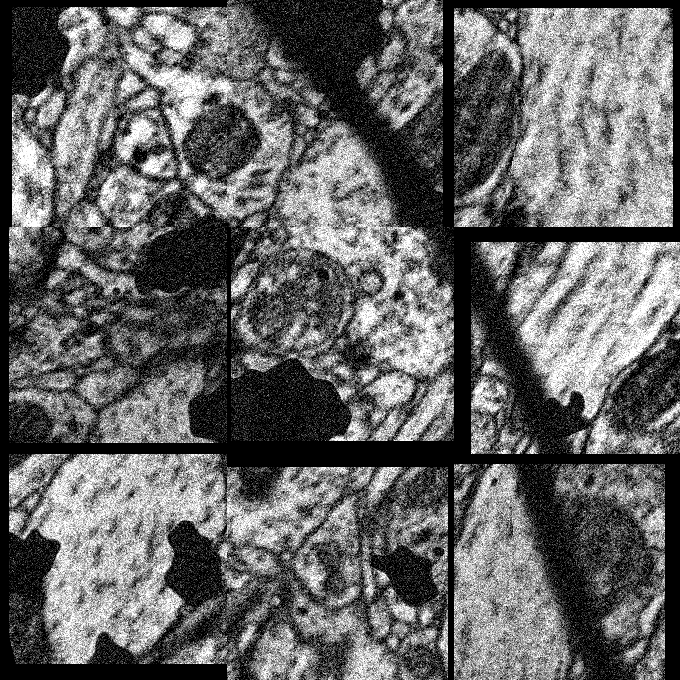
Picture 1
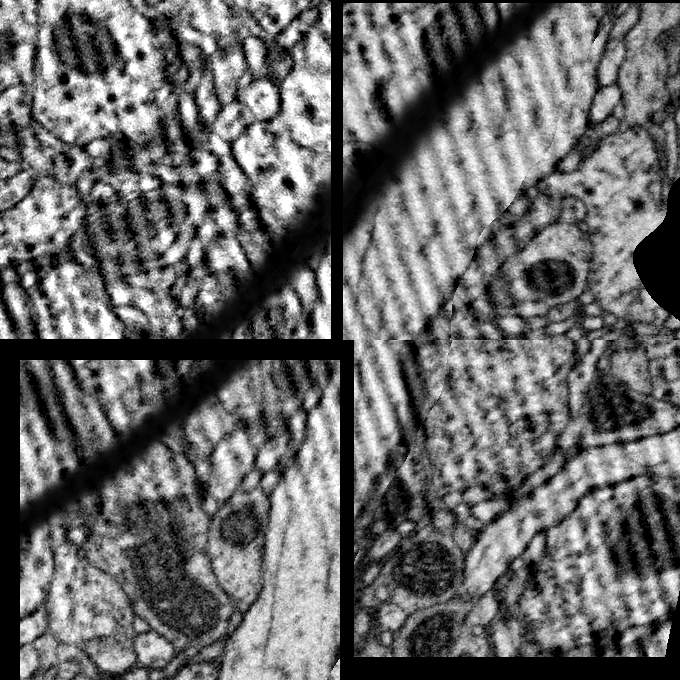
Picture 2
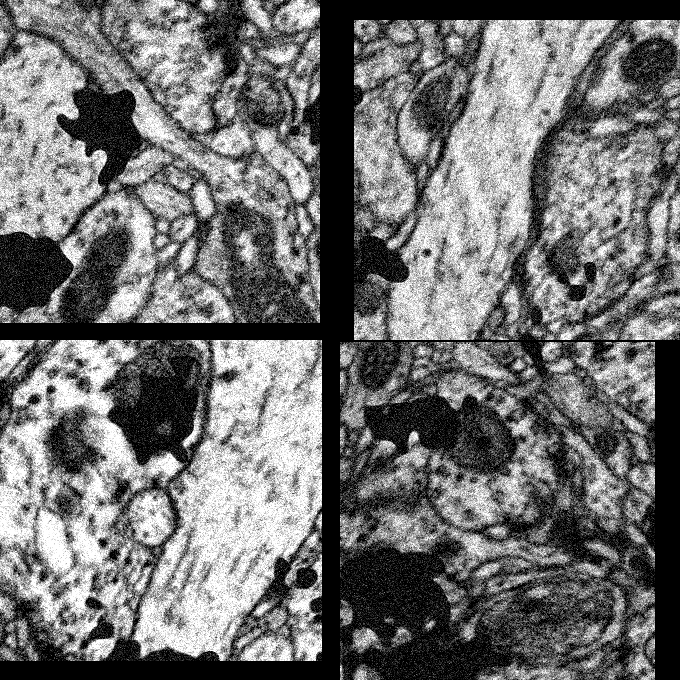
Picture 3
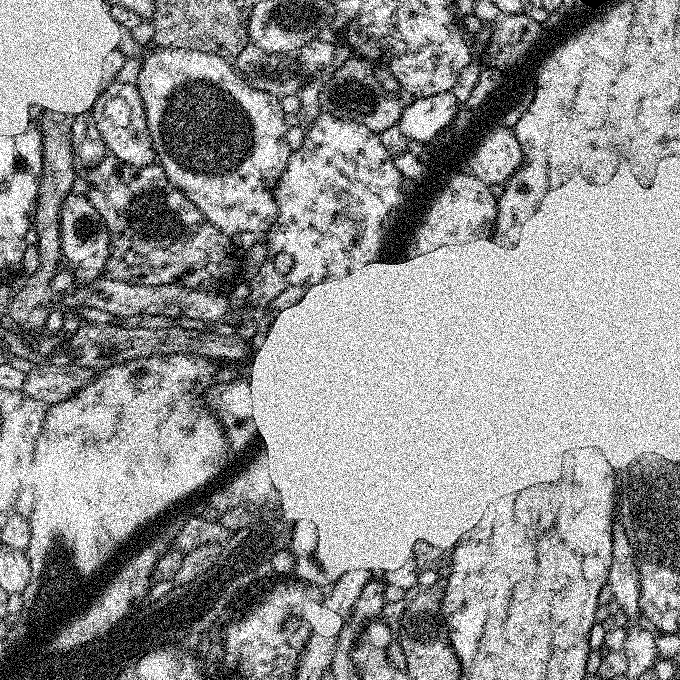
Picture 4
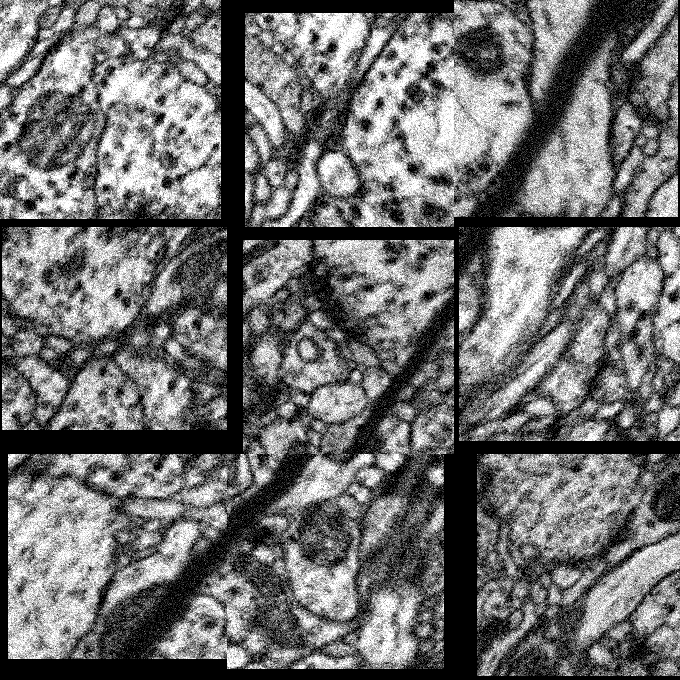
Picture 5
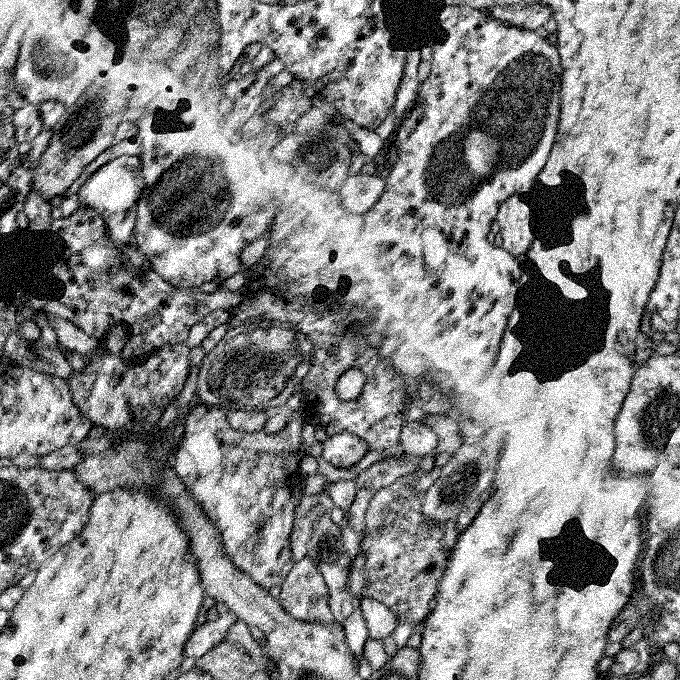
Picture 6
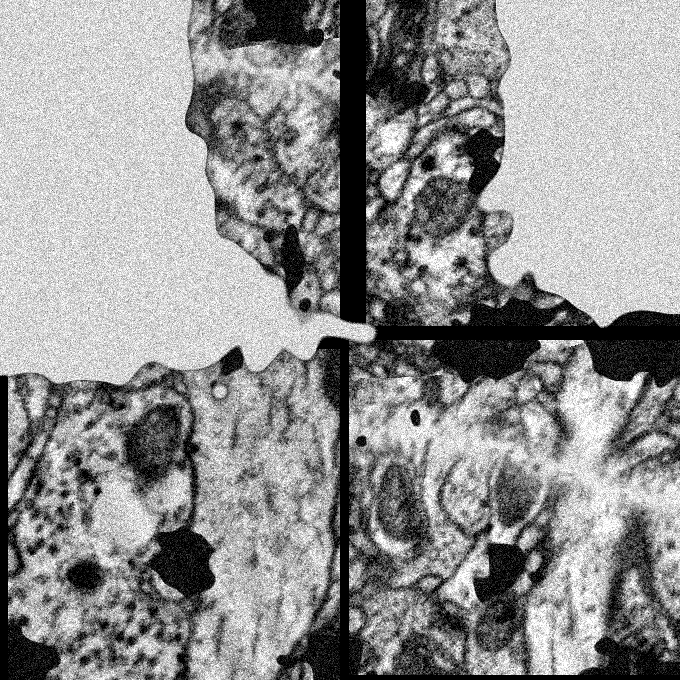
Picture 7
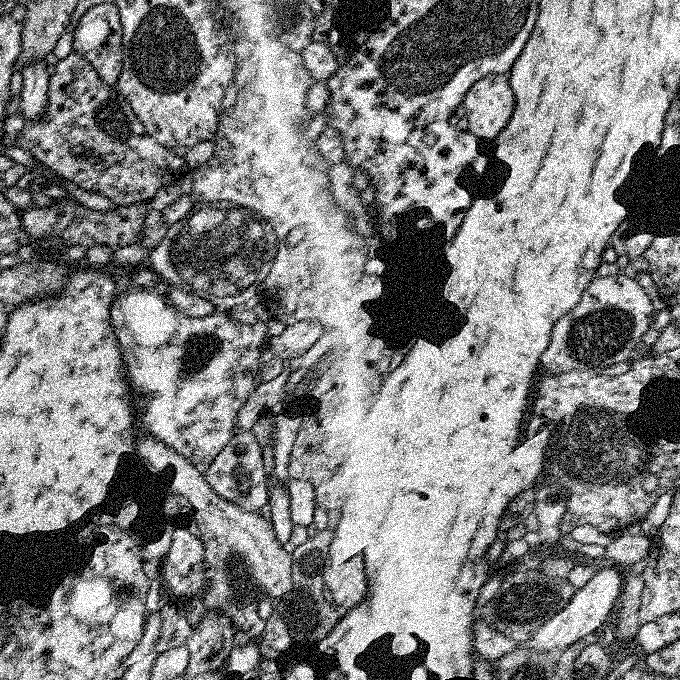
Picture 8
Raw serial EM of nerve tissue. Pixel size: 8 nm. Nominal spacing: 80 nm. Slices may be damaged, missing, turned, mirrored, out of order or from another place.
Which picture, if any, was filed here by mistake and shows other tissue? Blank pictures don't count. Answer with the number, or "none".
none

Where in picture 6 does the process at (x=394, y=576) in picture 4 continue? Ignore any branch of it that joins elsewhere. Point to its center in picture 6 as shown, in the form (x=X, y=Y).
(x=381, y=622)

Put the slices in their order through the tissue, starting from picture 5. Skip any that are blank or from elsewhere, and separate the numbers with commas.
5, 7, 2, 3, 6, 8, 1, 4

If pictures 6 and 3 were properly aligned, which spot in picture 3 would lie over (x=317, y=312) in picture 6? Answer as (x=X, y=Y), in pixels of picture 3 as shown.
(x=619, y=569)

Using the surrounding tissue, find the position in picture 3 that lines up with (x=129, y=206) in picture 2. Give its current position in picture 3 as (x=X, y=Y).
(x=541, y=592)

